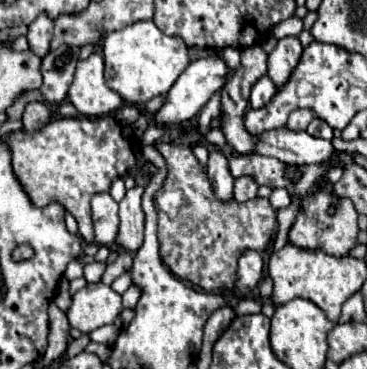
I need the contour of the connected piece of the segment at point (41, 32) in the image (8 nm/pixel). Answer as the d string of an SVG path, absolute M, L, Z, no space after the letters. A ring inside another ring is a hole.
M38 16L30 26L28 26L28 42L30 42L30 50L38 56L44 58L50 50L50 40L52 40L52 30L54 30L54 22L46 16Z

